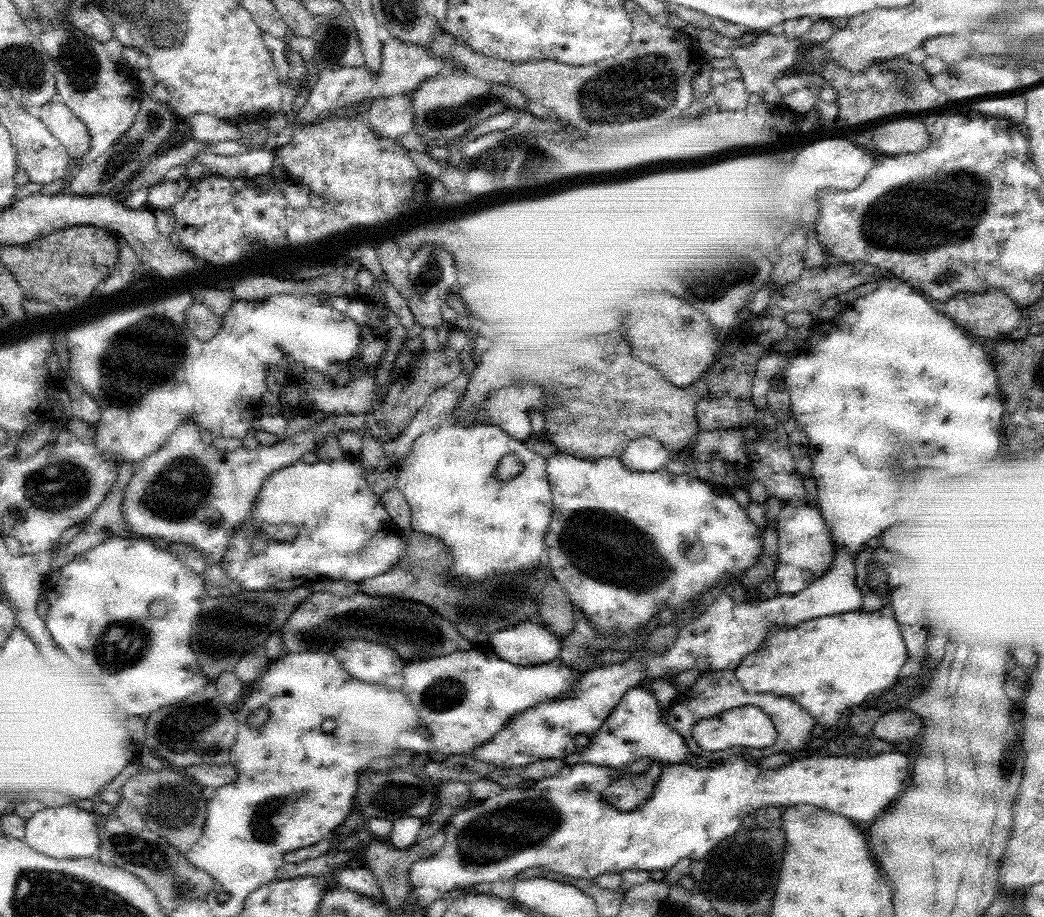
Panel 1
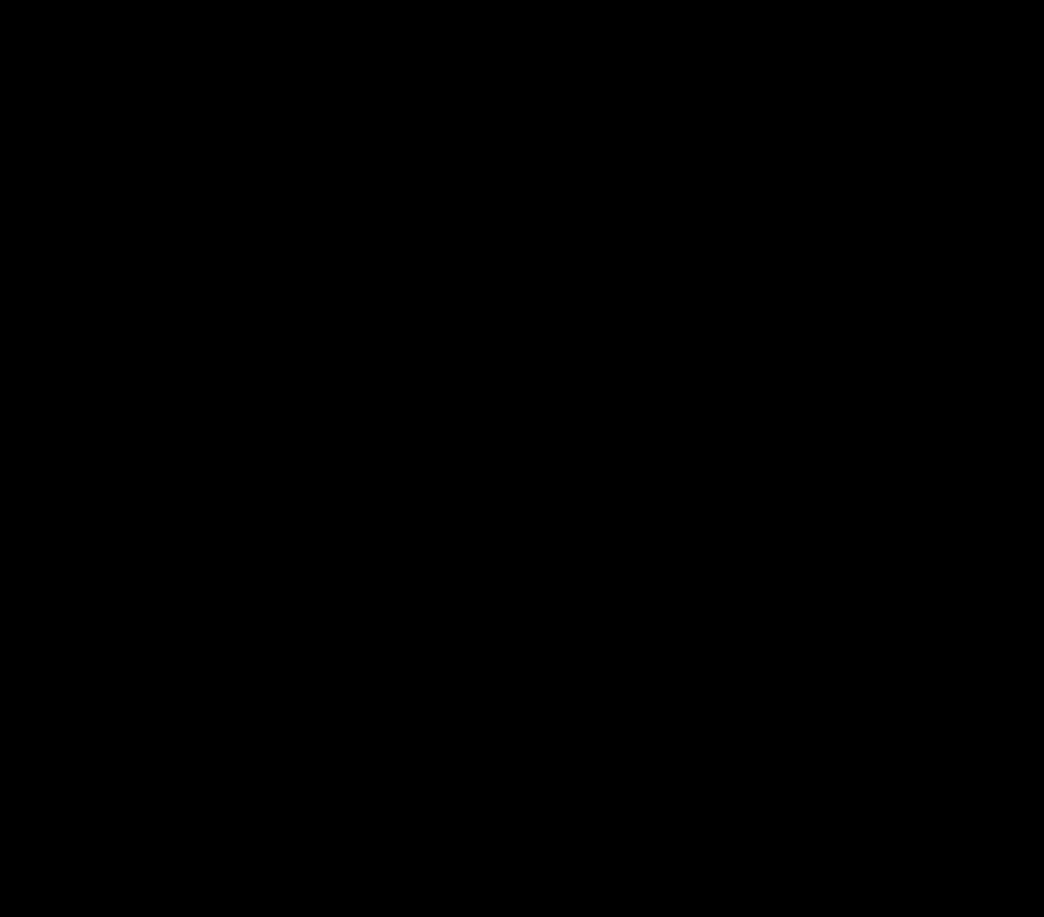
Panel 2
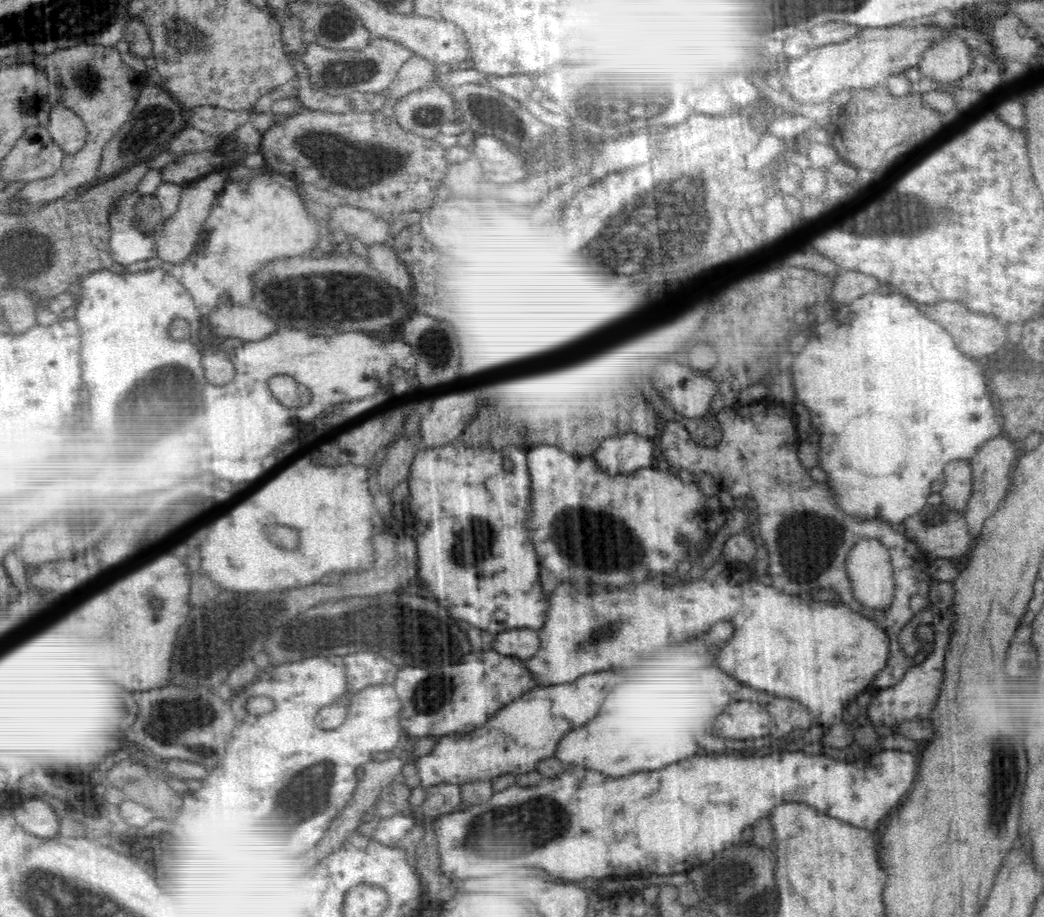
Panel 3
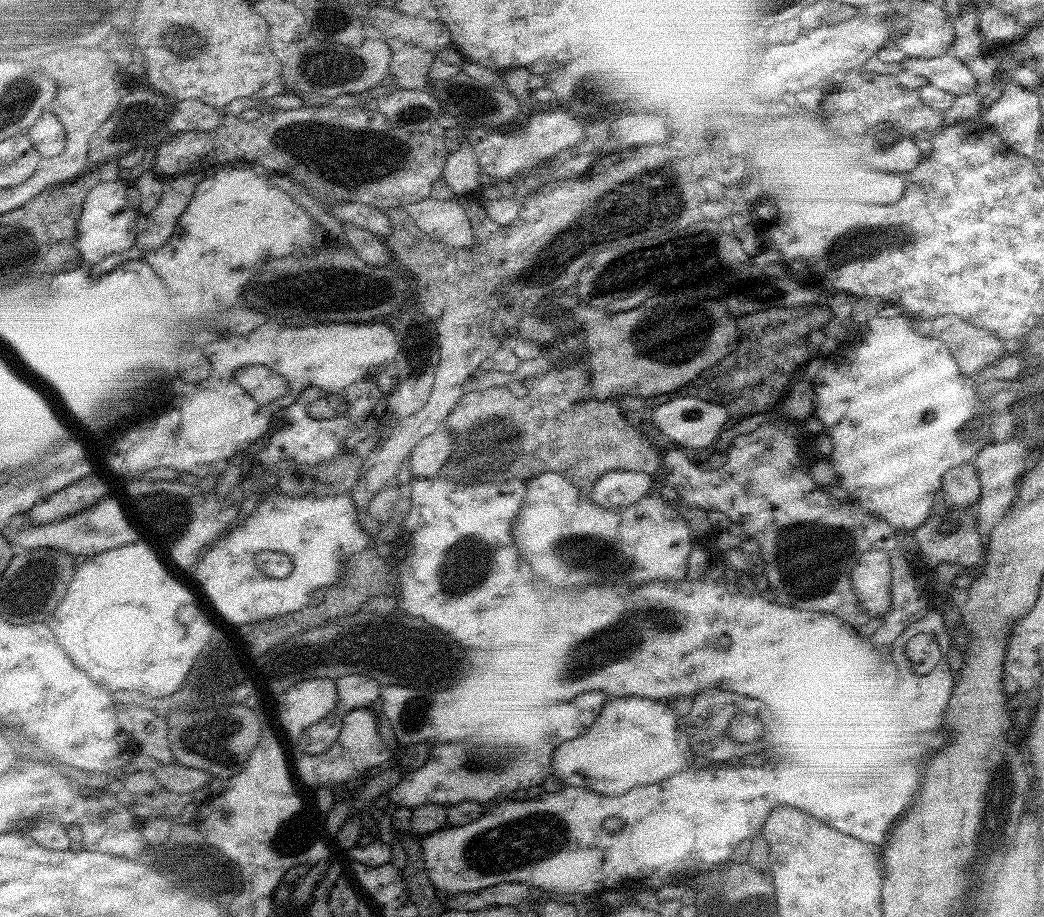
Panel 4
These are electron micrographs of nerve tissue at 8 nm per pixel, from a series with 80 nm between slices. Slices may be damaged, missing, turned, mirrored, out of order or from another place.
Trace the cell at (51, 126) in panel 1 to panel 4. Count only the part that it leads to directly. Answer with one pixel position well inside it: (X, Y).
(48, 135)

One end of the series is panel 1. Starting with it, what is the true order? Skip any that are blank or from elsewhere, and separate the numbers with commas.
1, 3, 4

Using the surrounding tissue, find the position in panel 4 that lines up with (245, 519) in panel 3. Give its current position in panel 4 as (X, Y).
(235, 548)

